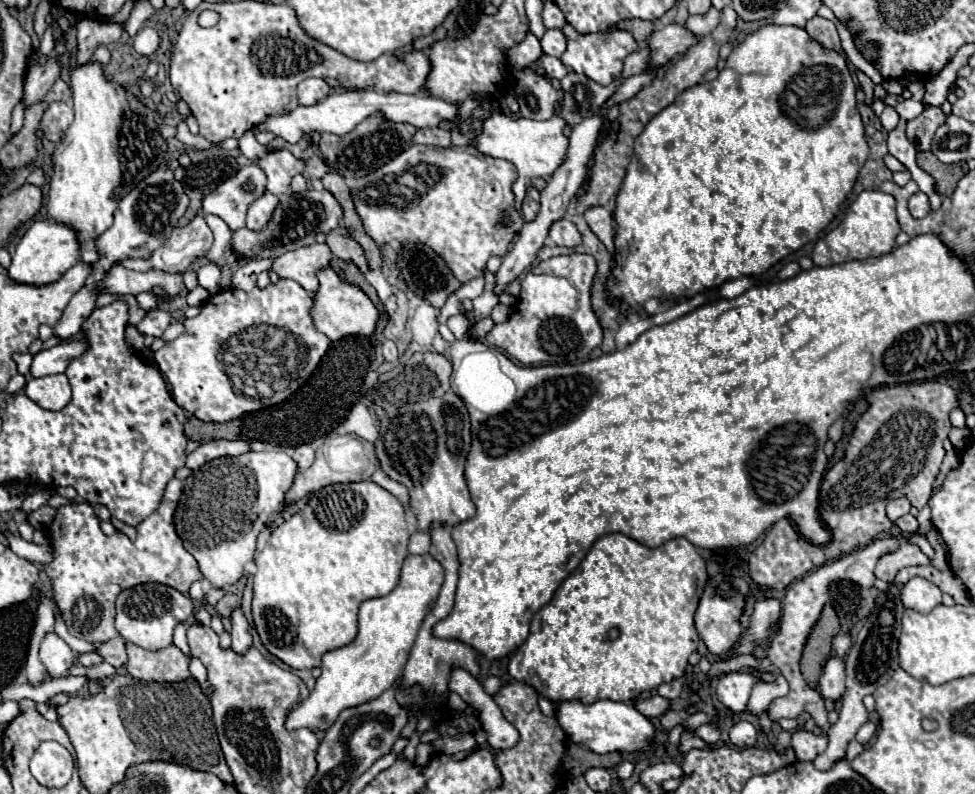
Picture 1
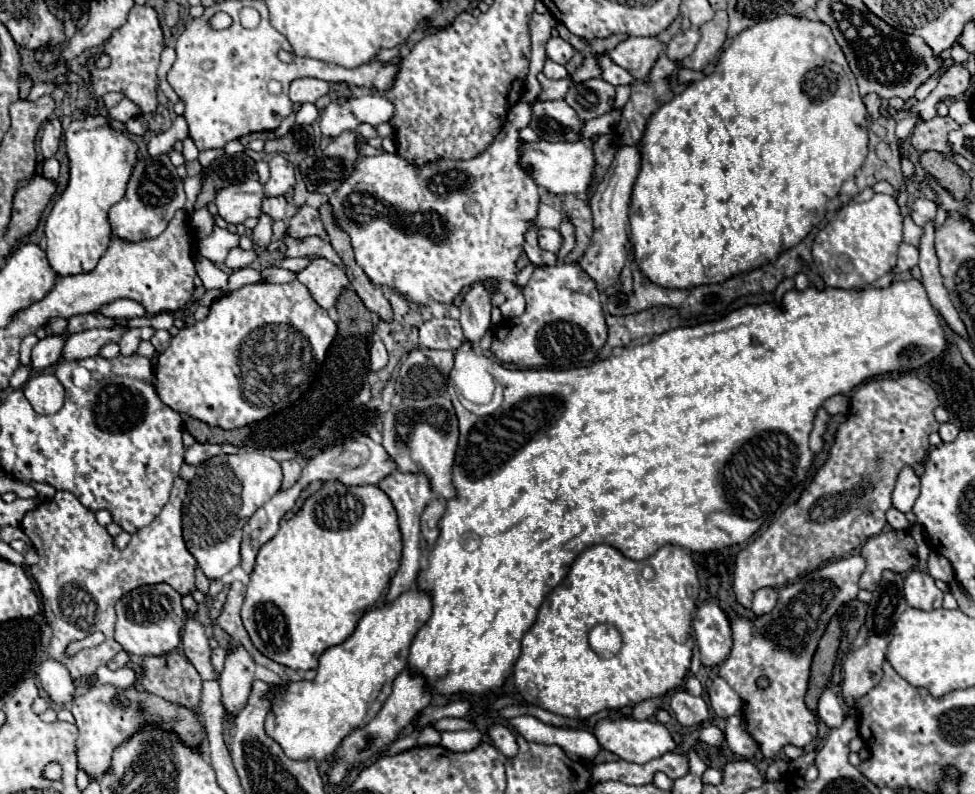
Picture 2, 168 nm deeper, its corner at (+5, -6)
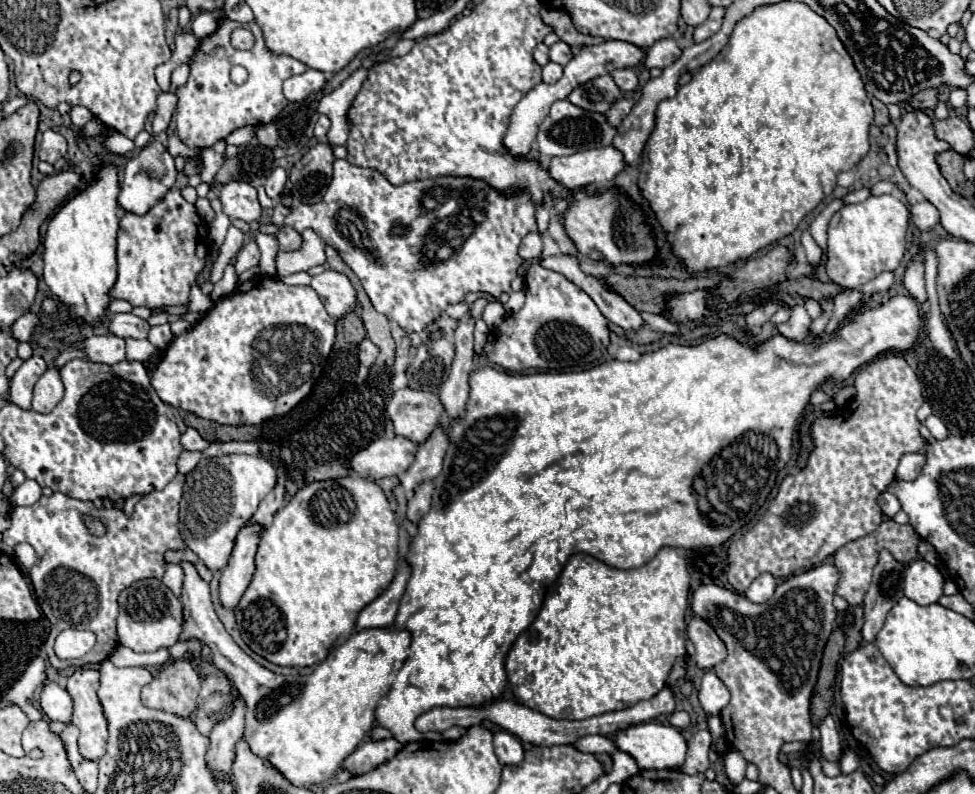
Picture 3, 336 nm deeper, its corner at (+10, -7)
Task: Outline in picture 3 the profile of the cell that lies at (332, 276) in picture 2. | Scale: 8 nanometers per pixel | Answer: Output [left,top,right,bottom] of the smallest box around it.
[310,269,356,319]

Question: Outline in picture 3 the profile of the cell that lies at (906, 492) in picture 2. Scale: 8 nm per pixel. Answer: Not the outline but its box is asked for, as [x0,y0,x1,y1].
[896,453,926,481]

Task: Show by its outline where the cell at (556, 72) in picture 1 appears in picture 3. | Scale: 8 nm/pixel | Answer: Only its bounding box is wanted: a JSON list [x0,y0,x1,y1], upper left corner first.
[542,61,562,83]

